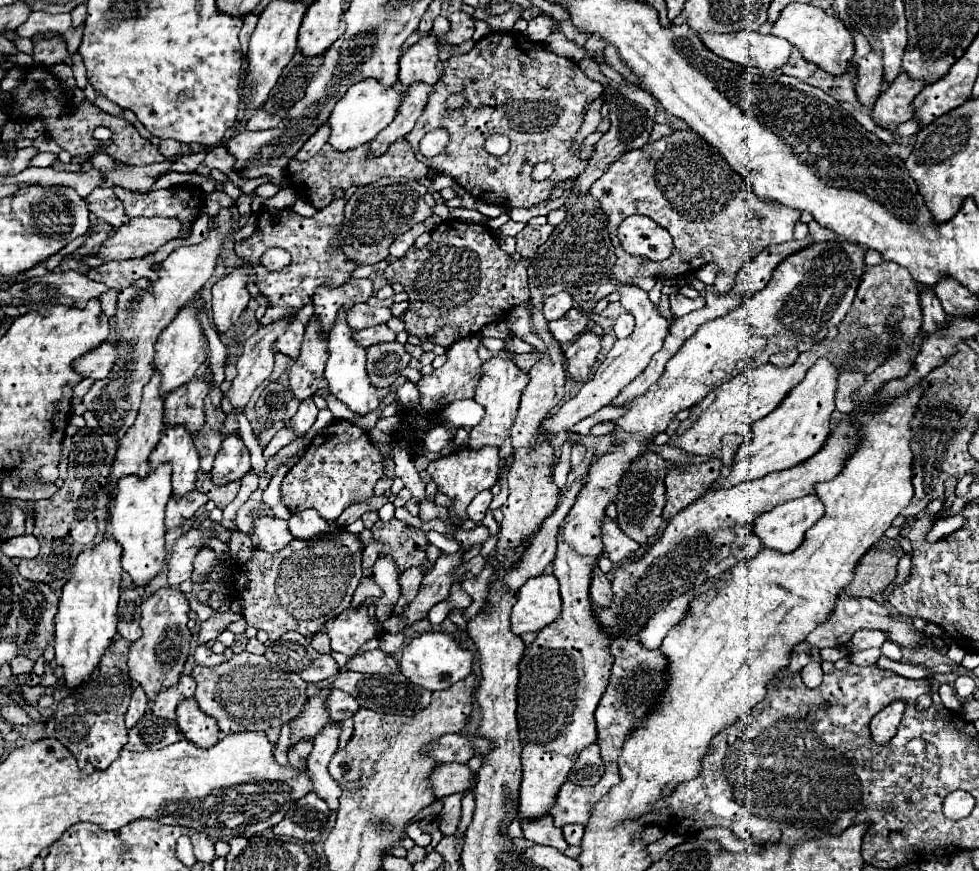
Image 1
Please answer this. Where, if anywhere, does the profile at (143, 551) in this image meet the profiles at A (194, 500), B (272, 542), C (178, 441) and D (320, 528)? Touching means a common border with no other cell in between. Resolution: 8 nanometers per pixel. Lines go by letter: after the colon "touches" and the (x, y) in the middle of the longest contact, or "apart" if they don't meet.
A: touches (164, 512)
B: apart
C: touches (171, 473)
D: apart

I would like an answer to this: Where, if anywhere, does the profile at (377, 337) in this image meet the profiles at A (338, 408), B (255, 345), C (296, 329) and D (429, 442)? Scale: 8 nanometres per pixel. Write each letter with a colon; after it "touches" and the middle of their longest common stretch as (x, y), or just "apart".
A: apart
B: apart
C: apart
D: apart

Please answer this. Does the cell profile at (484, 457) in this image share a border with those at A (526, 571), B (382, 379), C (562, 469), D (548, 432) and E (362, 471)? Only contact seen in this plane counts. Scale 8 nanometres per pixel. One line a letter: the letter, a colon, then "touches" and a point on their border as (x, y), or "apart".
A: apart
B: apart
C: apart
D: apart
E: apart

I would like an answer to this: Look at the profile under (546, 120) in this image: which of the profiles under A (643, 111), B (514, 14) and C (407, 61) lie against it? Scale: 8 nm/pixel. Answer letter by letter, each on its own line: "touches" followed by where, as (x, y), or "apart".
A: touches (584, 170)
B: touches (501, 31)
C: touches (442, 74)

